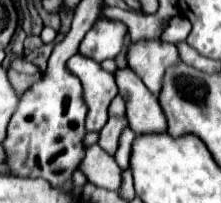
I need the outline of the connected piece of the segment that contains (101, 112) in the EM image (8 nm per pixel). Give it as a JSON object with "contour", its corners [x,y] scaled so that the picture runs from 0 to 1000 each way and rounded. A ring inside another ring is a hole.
{"contour":[[[335,266],[299,305],[299,345],[326,355],[371,404],[371,473],[398,522],[389,562],[389,640],[452,650],[452,631],[489,591],[489,522],[507,483],[534,463],[534,424],[516,414],[516,374],[425,296],[389,296],[380,276]]]}

